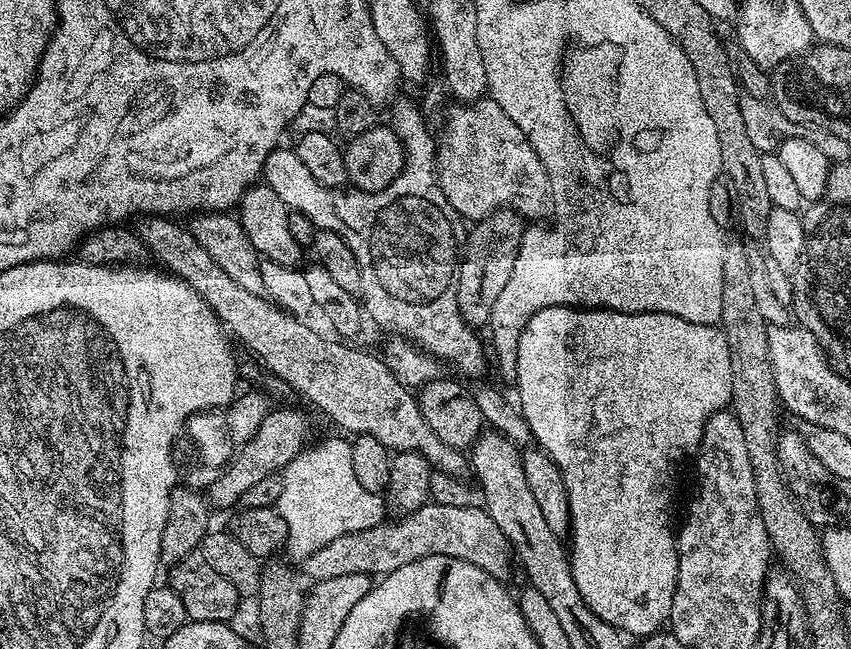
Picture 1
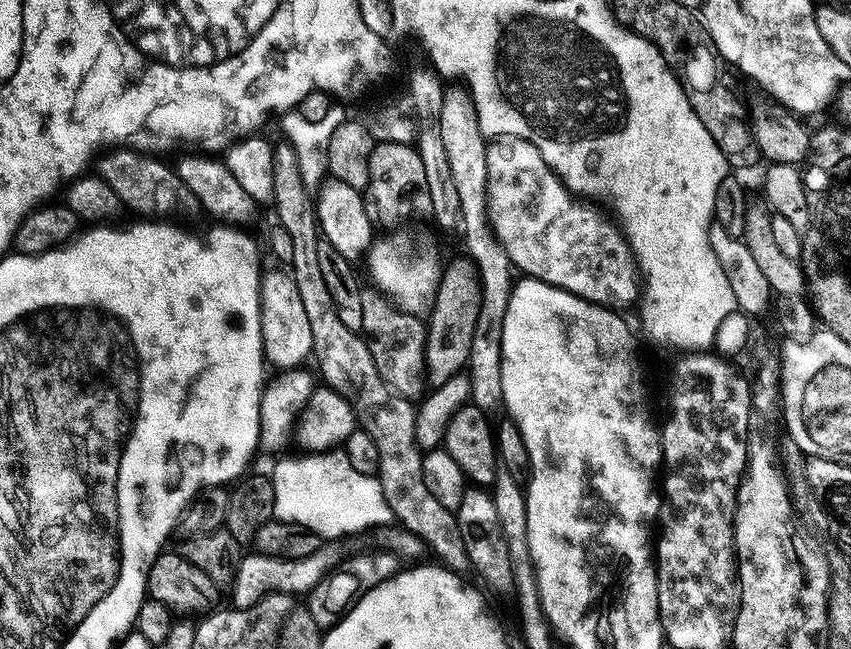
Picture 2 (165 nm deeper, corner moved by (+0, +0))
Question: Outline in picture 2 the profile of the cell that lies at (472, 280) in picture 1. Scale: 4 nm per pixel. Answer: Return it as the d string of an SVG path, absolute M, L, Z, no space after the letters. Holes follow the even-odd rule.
M471 258L447 261L437 288L436 300L430 311L431 322L425 338L427 379L433 385L446 382L465 371L470 358L470 342L474 342L474 326L478 326L478 310L482 306L480 271Z

